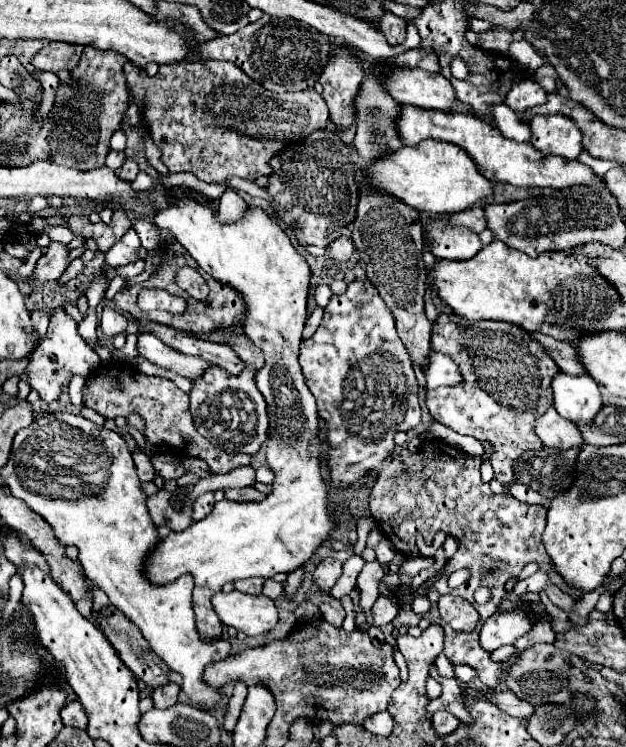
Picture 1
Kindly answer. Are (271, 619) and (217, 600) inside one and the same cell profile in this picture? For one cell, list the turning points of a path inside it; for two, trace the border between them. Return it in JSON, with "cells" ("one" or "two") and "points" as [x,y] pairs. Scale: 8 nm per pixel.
{"cells":"one","points":[[269,617]]}

